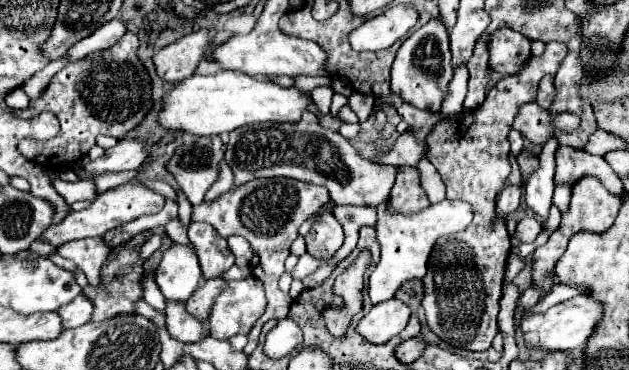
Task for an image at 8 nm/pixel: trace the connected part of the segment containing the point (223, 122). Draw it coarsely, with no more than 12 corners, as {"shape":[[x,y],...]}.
{"shape":[[241,71],[191,75],[159,125],[221,135],[297,123],[311,99]]}

